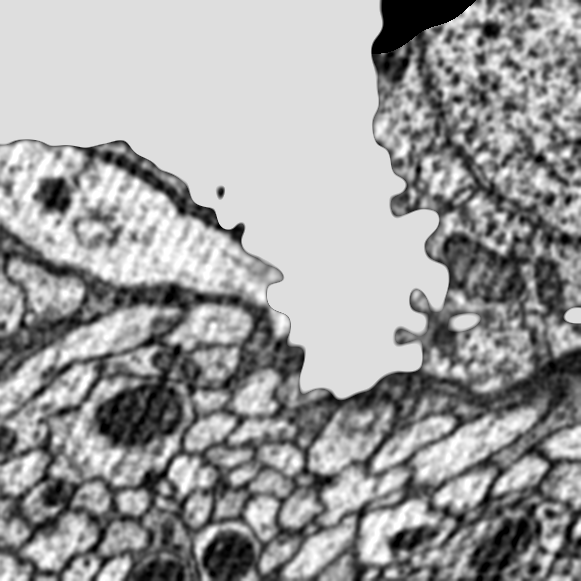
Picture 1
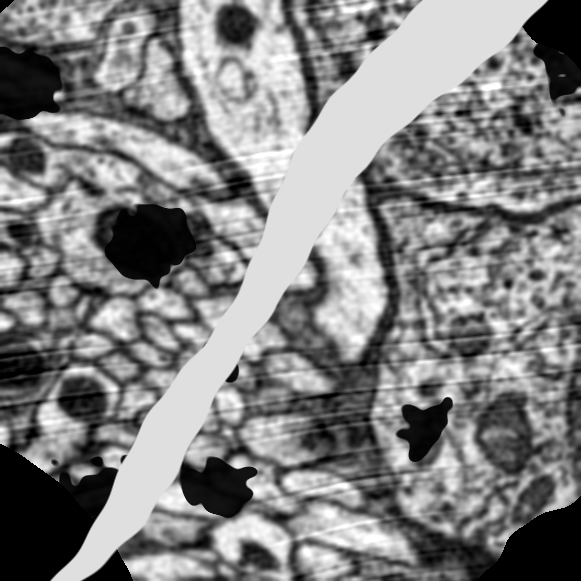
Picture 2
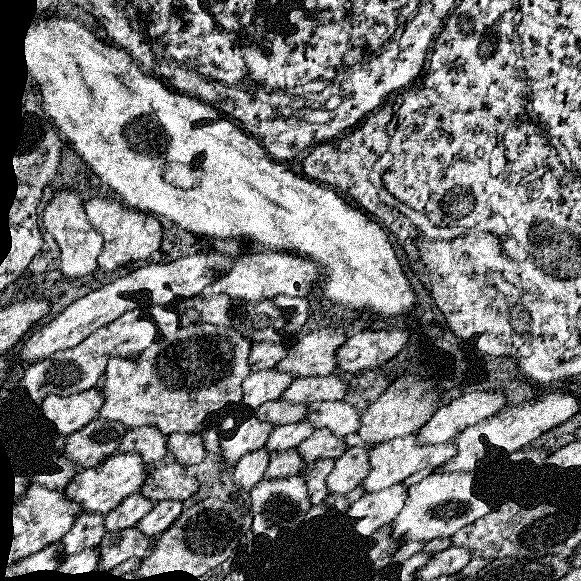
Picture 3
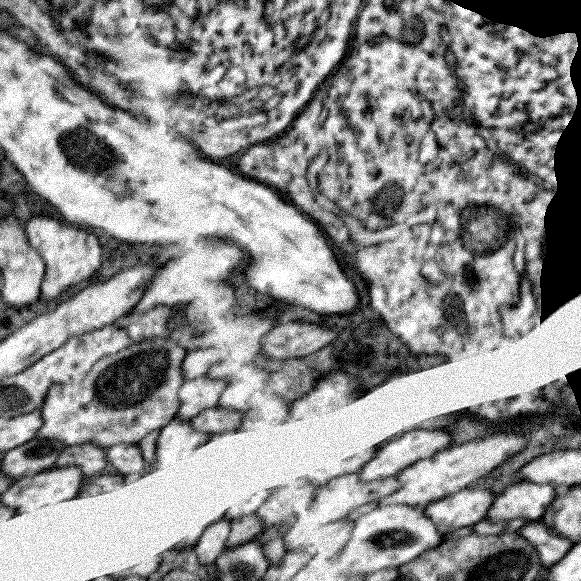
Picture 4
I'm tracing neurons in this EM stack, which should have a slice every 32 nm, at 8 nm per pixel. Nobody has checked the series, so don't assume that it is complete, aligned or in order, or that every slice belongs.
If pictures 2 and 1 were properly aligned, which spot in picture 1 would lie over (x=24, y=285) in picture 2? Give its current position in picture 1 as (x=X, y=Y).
(x=100, y=527)

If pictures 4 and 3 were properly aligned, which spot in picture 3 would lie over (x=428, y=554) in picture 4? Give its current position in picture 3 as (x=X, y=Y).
(x=477, y=524)

